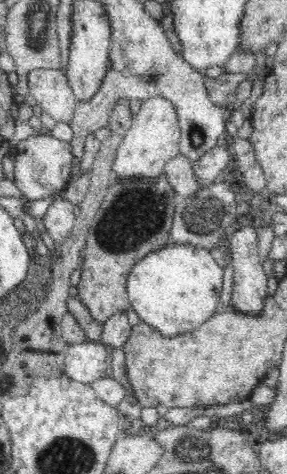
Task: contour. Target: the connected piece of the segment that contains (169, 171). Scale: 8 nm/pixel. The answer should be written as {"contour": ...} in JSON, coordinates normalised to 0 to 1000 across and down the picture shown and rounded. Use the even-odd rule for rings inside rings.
{"contour":[[[627,323],[575,348],[578,382],[627,411],[662,418],[721,390],[700,390],[672,363],[666,340]]]}

